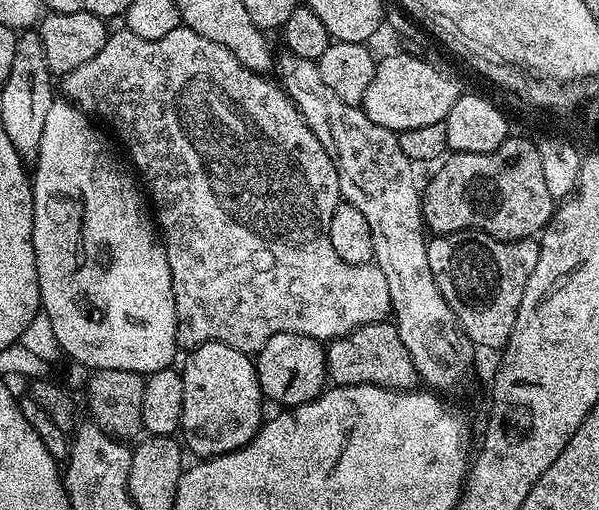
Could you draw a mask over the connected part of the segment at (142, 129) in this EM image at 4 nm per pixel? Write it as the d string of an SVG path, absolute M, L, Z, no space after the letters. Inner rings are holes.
M182 24L169 32L169 36L161 36L161 40L141 40L141 36L133 31L120 28L116 34L114 31L108 37L105 48L101 48L101 52L93 56L93 60L85 60L81 68L69 72L62 79L63 90L67 93L64 94L66 101L76 103L88 116L94 115L94 110L99 114L111 114L111 126L115 129L116 136L127 145L126 157L137 171L149 195L150 205L157 211L157 226L167 248L169 272L173 280L173 300L177 316L175 340L187 352L206 342L224 342L237 348L242 354L254 356L270 338L281 332L330 340L351 334L365 324L384 321L391 312L389 284L385 284L385 272L371 264L346 263L334 251L333 244L330 243L330 218L341 203L337 168L333 168L333 160L325 152L321 140L317 140L309 124L305 124L301 112L282 85L278 81L270 82L271 80L266 74L258 74L245 68L245 64L241 64L237 56L225 52L221 44L213 44L213 40L197 36L197 32Z

